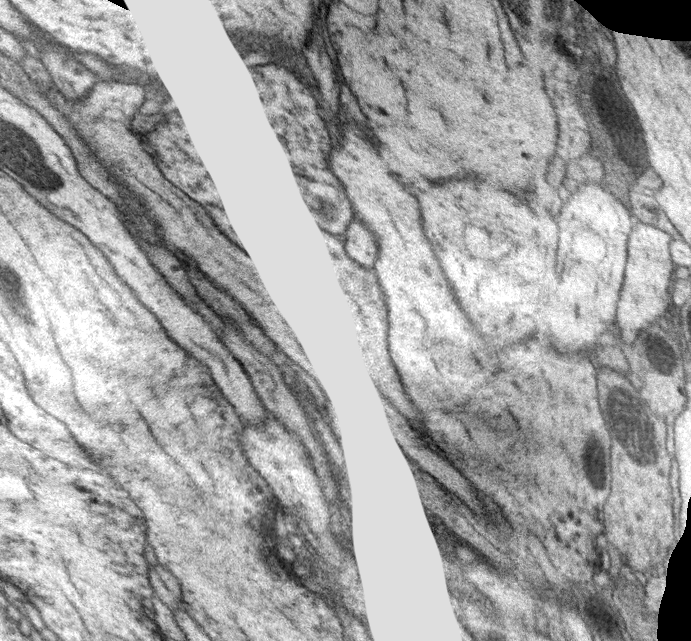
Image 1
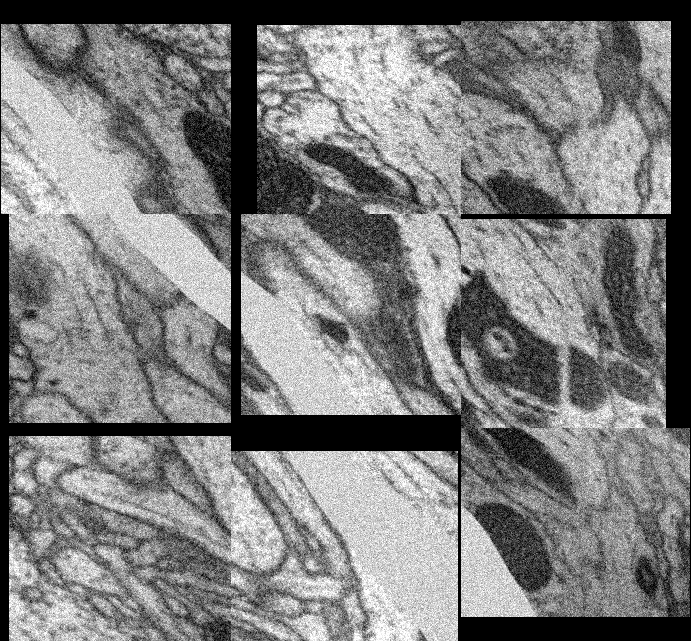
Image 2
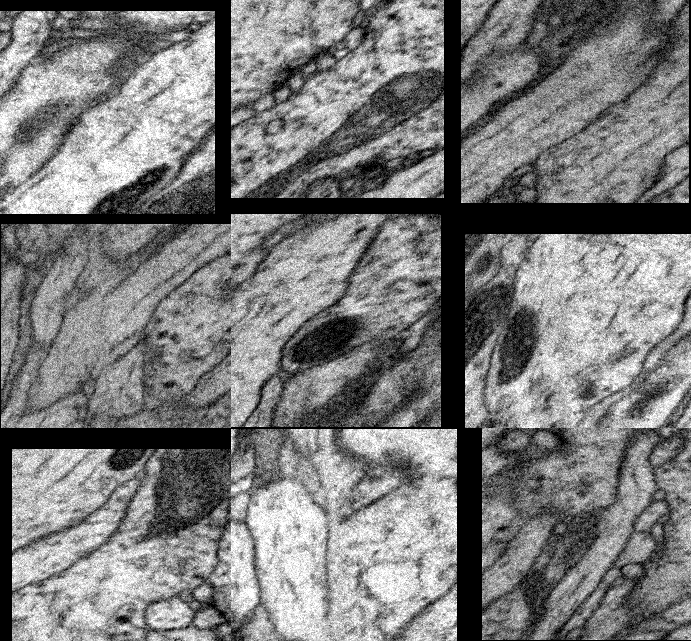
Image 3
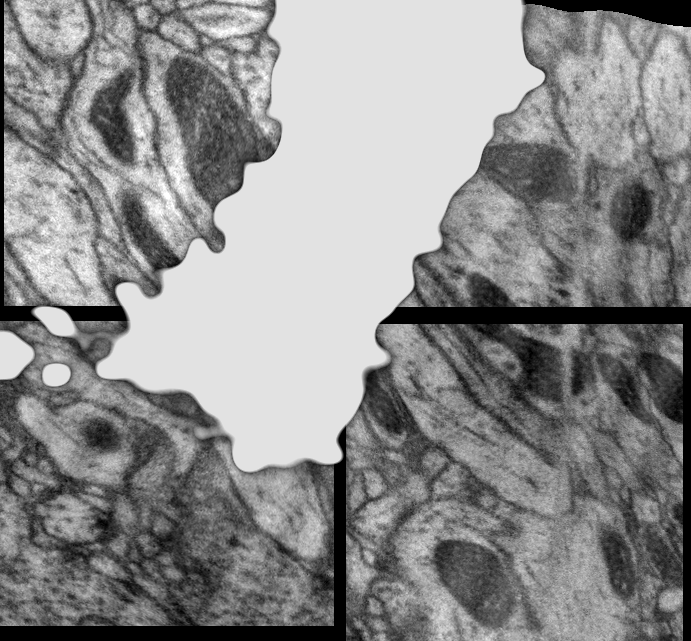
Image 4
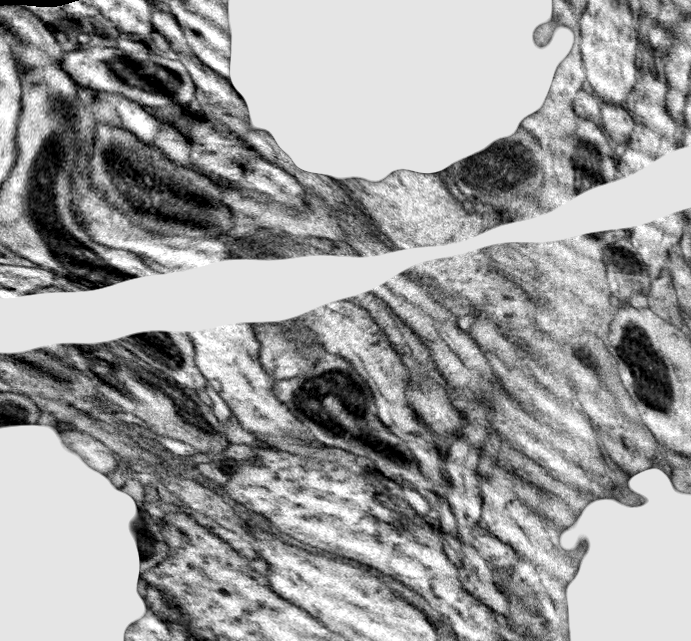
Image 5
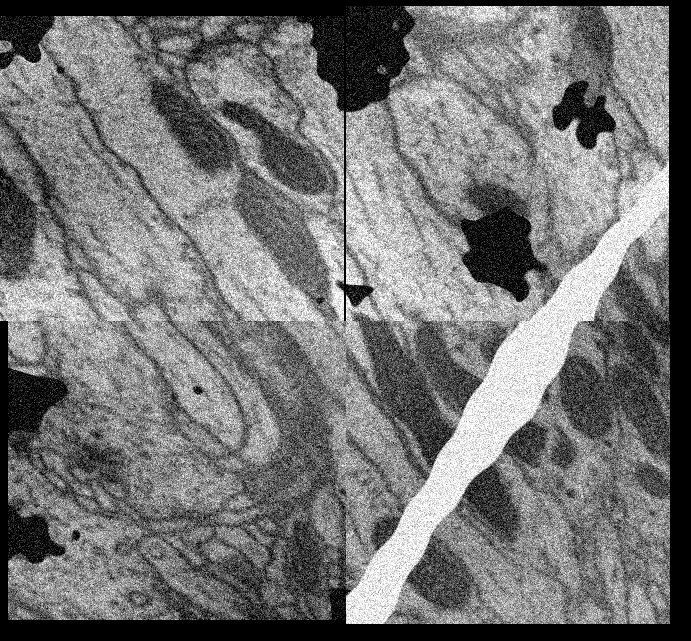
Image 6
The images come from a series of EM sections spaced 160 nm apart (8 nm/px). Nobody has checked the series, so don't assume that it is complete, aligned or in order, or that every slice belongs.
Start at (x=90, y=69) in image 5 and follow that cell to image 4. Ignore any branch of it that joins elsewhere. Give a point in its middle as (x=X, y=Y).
(x=220, y=21)

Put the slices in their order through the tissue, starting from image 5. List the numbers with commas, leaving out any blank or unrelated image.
5, 4, 2, 6, 3, 1

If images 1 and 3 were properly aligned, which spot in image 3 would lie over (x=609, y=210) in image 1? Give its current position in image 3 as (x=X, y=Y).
(x=261, y=523)

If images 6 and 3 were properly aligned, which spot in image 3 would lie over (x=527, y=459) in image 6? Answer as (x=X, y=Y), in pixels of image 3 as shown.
(x=581, y=396)

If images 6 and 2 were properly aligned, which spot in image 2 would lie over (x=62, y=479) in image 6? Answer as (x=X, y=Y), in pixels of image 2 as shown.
(x=68, y=570)

